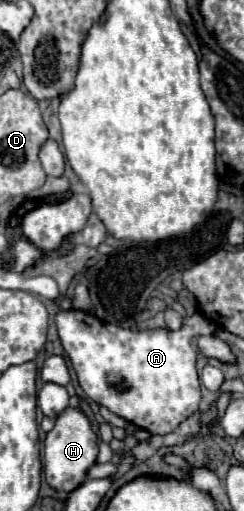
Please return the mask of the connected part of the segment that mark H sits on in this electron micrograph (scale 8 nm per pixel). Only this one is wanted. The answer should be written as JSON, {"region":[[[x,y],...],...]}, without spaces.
{"region":[[[66,407],[58,419],[54,429],[46,435],[44,441],[44,475],[50,487],[62,493],[74,491],[84,479],[90,465],[96,461],[98,455],[98,437],[86,417],[86,413],[78,407]]]}

